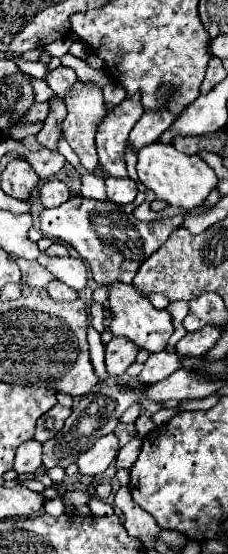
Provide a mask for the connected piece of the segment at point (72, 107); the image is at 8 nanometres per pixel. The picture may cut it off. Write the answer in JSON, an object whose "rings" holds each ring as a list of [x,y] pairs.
{"rings":[[[77,82],[71,88],[71,92],[67,94],[65,106],[67,106],[67,116],[63,120],[63,136],[69,142],[69,146],[75,150],[75,154],[81,158],[81,164],[87,170],[97,170],[99,168],[99,156],[97,156],[97,148],[95,148],[95,132],[99,130],[99,124],[103,122],[105,112],[107,112],[101,88]]]}

